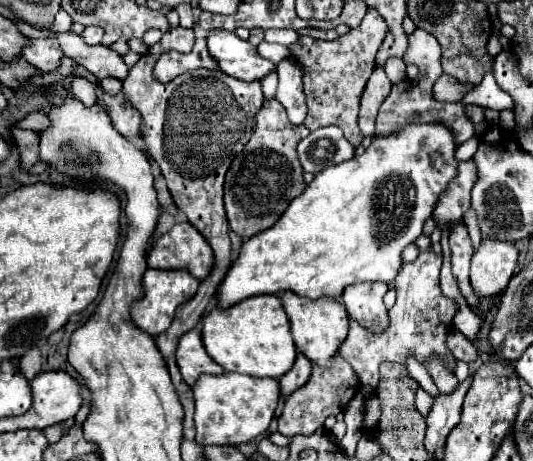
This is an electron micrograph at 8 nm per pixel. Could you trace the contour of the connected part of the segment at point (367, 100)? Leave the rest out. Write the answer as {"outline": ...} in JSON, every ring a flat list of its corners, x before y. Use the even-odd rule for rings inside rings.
{"outline":[[376,67,374,73,368,79,368,85,360,99,360,115,358,115,358,127,362,137,372,137,376,131,376,115,384,99,388,97,392,89,390,79,386,77,382,67]]}

